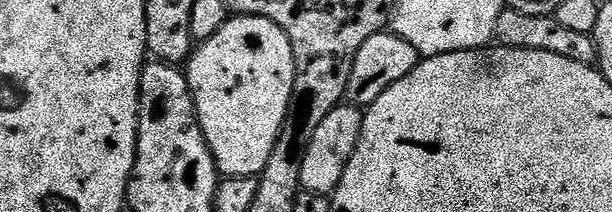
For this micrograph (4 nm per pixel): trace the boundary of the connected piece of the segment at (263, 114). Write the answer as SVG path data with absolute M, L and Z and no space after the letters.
M230 16L229 22L219 27L211 39L200 42L194 48L187 62L189 91L193 95L193 105L197 108L197 118L213 162L225 177L257 177L267 167L267 159L271 159L271 151L279 139L279 131L289 110L296 74L287 35L266 17Z

